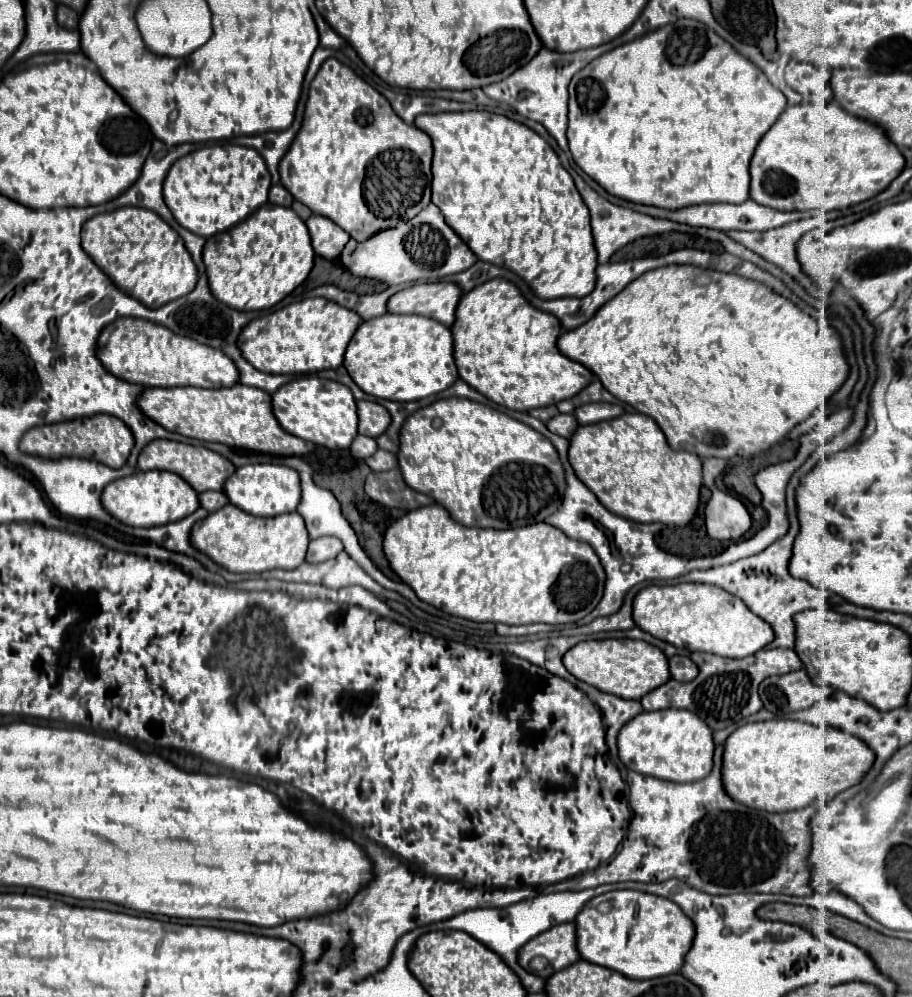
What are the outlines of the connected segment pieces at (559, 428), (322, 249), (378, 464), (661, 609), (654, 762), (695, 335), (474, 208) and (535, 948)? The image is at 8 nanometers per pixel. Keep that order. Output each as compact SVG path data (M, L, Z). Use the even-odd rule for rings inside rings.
M558 414L558 416L550 418L546 422L546 426L552 434L560 434L562 438L570 438L578 424L576 424L576 418L572 418L572 414Z
M312 214L306 220L306 226L308 226L310 238L312 238L314 252L322 258L328 258L328 260L340 256L342 248L350 240L350 236L340 226L336 226L332 220L328 220L324 216Z
M376 450L376 454L372 454L370 458L364 460L372 472L384 472L384 470L392 470L398 468L398 460L396 454L386 452L386 450Z
M652 584L636 594L632 606L632 618L640 630L688 652L700 650L724 658L744 658L762 650L774 638L768 622L746 610L740 598L712 584Z
M688 710L640 712L626 722L618 736L618 756L628 770L670 782L694 782L712 770L712 730Z
M690 264L664 266L664 268L656 268L656 270L642 274L640 278L630 282L626 286L626 290L616 294L614 300L604 304L584 326L578 326L576 330L570 330L570 332L562 332L558 336L556 346L564 356L568 356L574 362L580 362L590 372L594 372L600 378L602 386L612 396L630 404L636 412L654 418L656 424L660 426L660 430L664 432L672 450L686 450L700 458L724 458L724 460L734 458L734 456L750 458L758 452L772 448L774 444L782 442L796 424L800 424L814 410L818 410L822 406L822 402L826 400L826 396L832 396L844 384L844 380L848 376L848 364L840 350L840 338L830 326L826 330L822 330L822 334L820 334L820 328L812 316L804 314L790 300L778 296L776 292L772 292L770 288L766 288L760 282L754 282L754 280L748 280L748 278L742 278L736 274L724 274L724 272L716 272L716 270L696 268Z
M472 110L472 112L440 112L440 114L420 114L414 120L414 126L424 130L430 138L432 138L432 146L434 146L434 158L432 158L432 202L440 208L442 216L446 218L448 226L452 230L456 230L456 234L460 234L460 238L464 238L464 242L470 246L470 250L484 262L496 264L496 266L504 266L512 272L516 272L532 290L538 298L564 298L564 296L588 296L594 290L596 284L596 250L594 250L594 240L592 240L592 230L590 230L590 214L586 204L582 202L572 176L562 168L556 152L528 126L518 124L506 116L500 114L492 114L492 112L480 112L480 110Z
M572 922L558 924L550 930L546 930L544 934L538 934L530 942L526 942L518 950L518 964L524 970L528 970L530 960L536 956L542 956L548 960L548 966L542 972L538 972L538 976L542 976L542 978L548 978L554 972L580 960L580 956L576 954L576 928L574 928L574 924Z

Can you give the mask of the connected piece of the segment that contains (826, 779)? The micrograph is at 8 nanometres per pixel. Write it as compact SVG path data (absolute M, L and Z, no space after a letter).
M766 720L744 724L734 730L726 738L724 754L722 754L722 782L726 794L742 806L764 810L764 812L790 812L796 808L810 806L814 800L820 804L832 800L842 790L860 782L860 778L870 770L874 762L874 752L858 738L844 734L842 730L834 730L830 726L812 726L796 720Z

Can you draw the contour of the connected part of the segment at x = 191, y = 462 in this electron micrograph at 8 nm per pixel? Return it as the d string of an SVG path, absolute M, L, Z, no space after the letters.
M152 440L148 446L144 446L144 450L138 456L138 470L142 470L142 472L148 472L148 470L174 472L180 478L184 478L200 494L206 490L222 490L226 478L232 476L236 468L230 460L226 460L224 456L220 456L208 448L190 446L190 444L182 444L182 442L174 442L174 440Z

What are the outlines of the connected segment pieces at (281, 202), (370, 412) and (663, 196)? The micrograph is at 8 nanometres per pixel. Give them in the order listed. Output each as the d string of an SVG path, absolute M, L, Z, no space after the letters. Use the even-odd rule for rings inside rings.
M276 184L270 188L268 192L268 202L272 204L278 204L278 206L290 206L292 204L292 194L282 186L282 184Z
M368 400L356 402L358 406L358 434L378 438L390 424L390 414L384 406Z
M678 20L674 24L662 26L660 30L652 30L628 44L622 44L600 58L592 60L586 68L582 68L568 86L568 142L574 162L596 180L608 194L618 196L628 202L658 206L666 210L680 210L684 206L696 206L700 202L746 202L750 188L750 158L760 138L770 130L770 126L778 120L782 110L786 108L786 96L774 88L764 72L756 68L748 58L738 54L726 40L722 40L714 30L696 20Z

